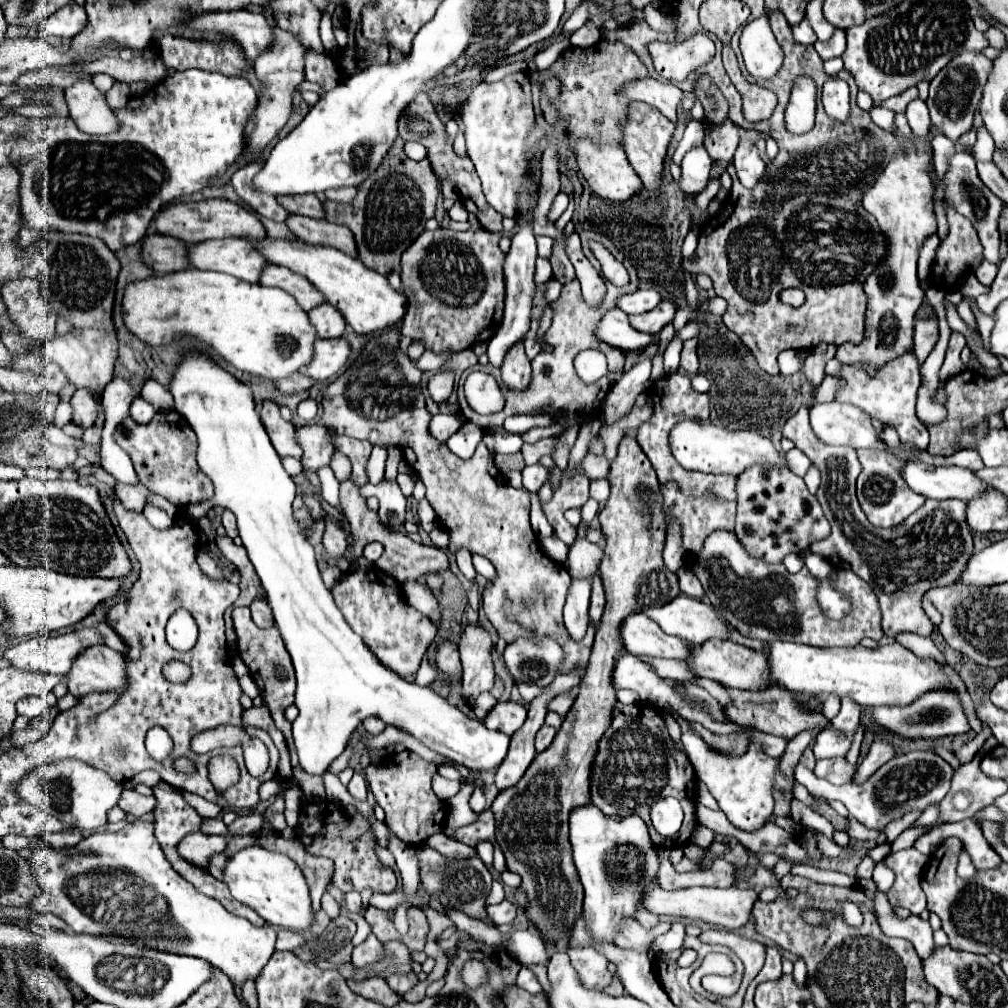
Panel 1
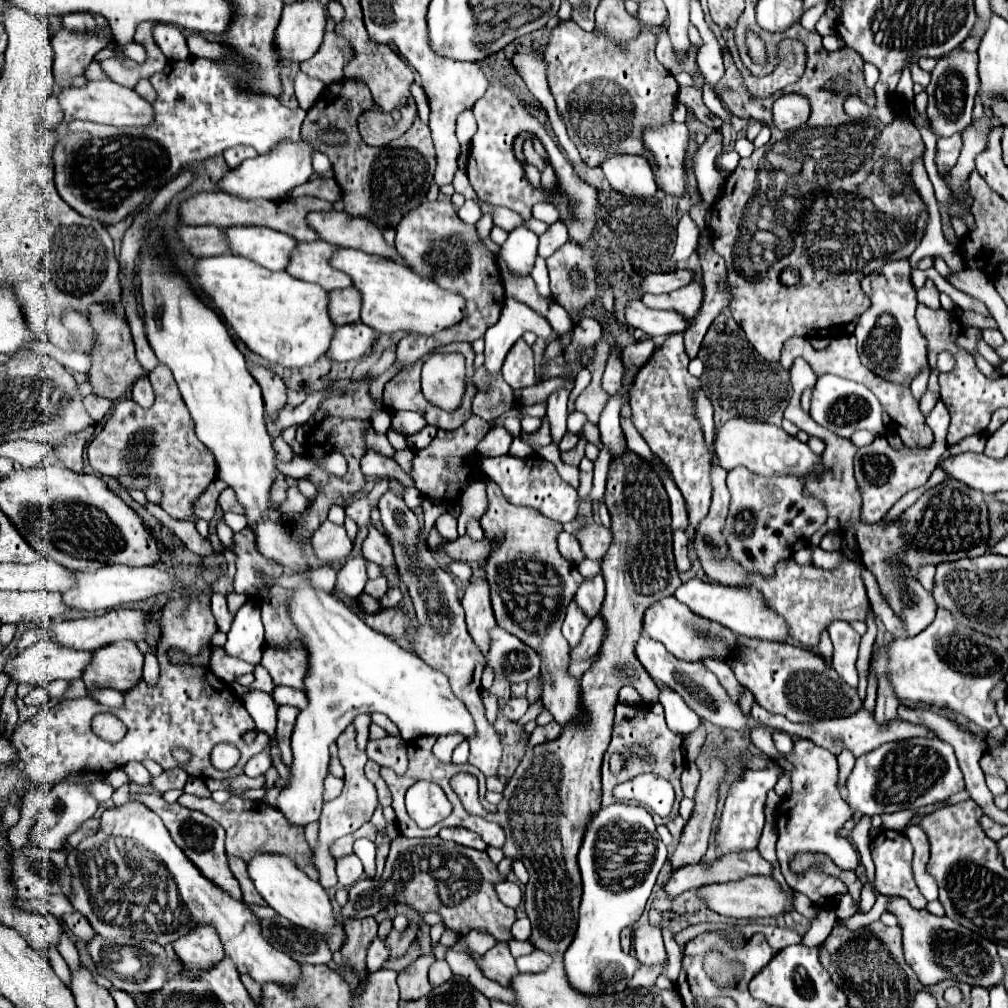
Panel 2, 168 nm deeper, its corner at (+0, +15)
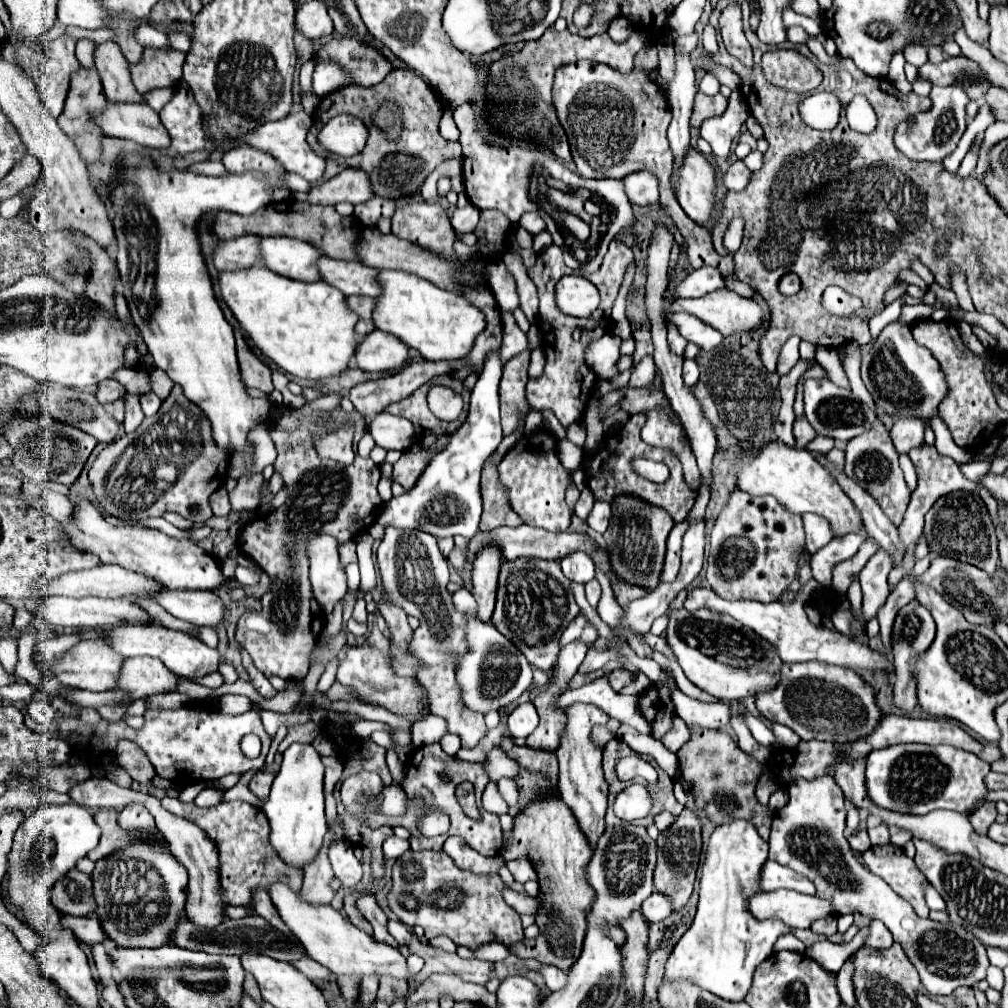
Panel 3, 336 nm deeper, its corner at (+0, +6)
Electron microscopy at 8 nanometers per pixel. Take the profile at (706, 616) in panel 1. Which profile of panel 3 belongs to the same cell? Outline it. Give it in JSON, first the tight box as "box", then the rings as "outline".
{"box":[684,579,894,673],"outline":[[[810,579],[798,593],[796,599],[790,601],[790,605],[782,605],[782,601],[774,601],[770,605],[762,605],[758,601],[726,601],[712,593],[712,589],[694,589],[688,593],[688,599],[684,603],[684,609],[696,611],[698,607],[710,607],[716,613],[728,613],[734,619],[738,619],[742,625],[750,627],[756,631],[760,637],[770,641],[772,645],[778,647],[780,659],[786,663],[806,663],[806,661],[822,661],[828,665],[840,665],[840,667],[852,667],[852,669],[862,669],[862,671],[890,671],[894,673],[894,667],[890,667],[888,659],[884,653],[870,649],[864,643],[858,643],[852,637],[846,637],[834,629],[828,629],[824,625],[814,625],[806,613],[804,613],[804,601],[810,601],[814,593],[818,593],[822,585],[818,581]]]}

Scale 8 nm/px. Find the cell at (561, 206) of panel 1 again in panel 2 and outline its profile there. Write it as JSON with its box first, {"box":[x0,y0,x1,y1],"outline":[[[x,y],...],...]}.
{"box":[532,200,558,224],"outline":[[[544,200],[544,202],[534,204],[532,216],[538,218],[538,220],[544,220],[548,224],[554,224],[558,220],[558,208],[556,208],[556,204],[552,200]]]}

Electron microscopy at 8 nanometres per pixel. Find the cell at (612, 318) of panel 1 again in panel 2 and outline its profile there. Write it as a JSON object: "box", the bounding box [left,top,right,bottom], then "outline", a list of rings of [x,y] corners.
{"box":[626,300,688,338],"outline":[[[640,300],[626,302],[626,324],[634,330],[642,330],[650,338],[670,332],[684,332],[688,326],[680,314],[668,310],[650,310]]]}

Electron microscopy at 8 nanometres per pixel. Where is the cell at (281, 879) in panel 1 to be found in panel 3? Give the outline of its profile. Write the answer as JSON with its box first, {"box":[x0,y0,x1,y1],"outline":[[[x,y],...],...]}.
{"box":[270,883,414,983],"outline":[[[274,883],[270,887],[270,899],[276,905],[280,917],[290,927],[290,931],[302,941],[304,951],[310,959],[318,961],[326,969],[330,969],[334,975],[390,975],[394,979],[404,979],[408,983],[414,981],[414,975],[408,969],[406,957],[390,947],[388,943],[380,943],[368,933],[354,927],[350,921],[346,921],[338,911],[334,911],[330,905],[312,905],[300,899],[298,893],[294,893],[284,883]]]}

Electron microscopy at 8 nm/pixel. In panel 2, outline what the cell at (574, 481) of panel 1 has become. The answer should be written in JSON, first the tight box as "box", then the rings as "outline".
{"box":[478,454,578,524],"outline":[[[510,454],[494,456],[494,458],[482,456],[478,460],[478,466],[482,472],[486,472],[486,476],[490,476],[502,488],[502,494],[506,496],[508,502],[512,502],[516,506],[532,506],[542,516],[556,520],[560,524],[572,522],[576,518],[576,506],[578,506],[576,490],[560,478],[560,474],[552,462],[540,458],[538,454],[532,454],[528,458],[516,458]]]}

